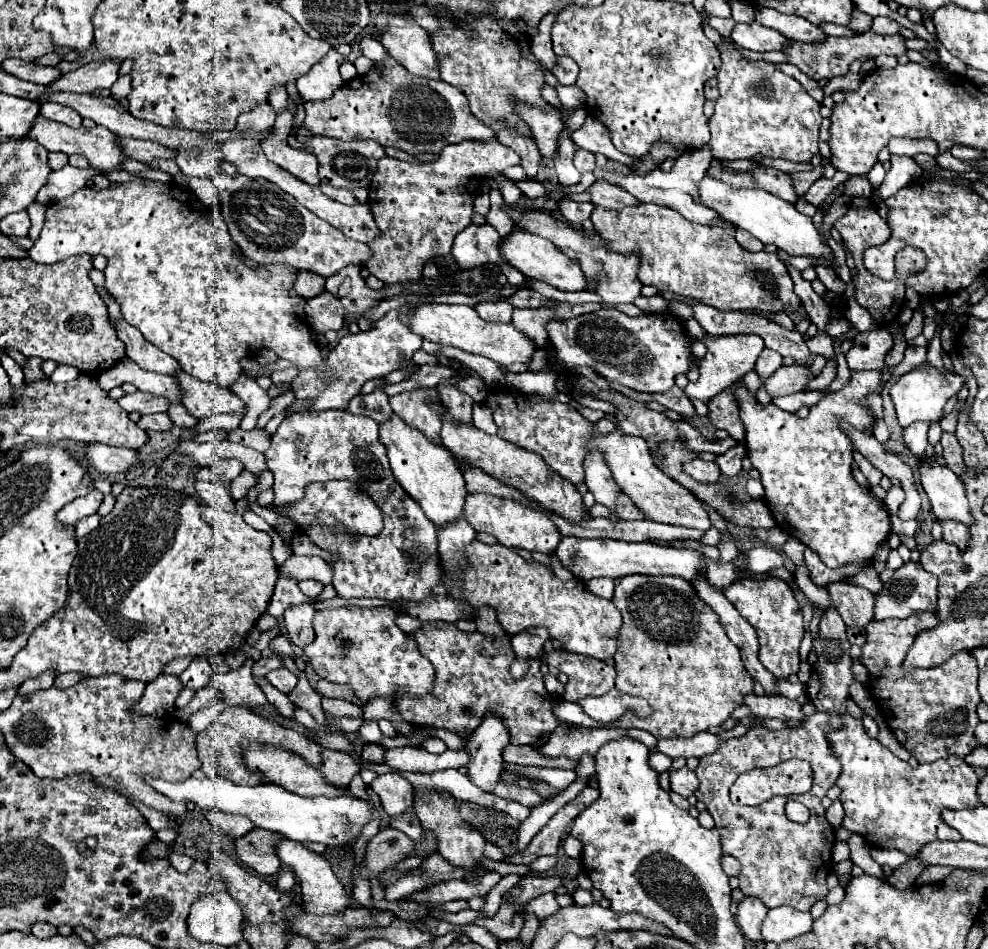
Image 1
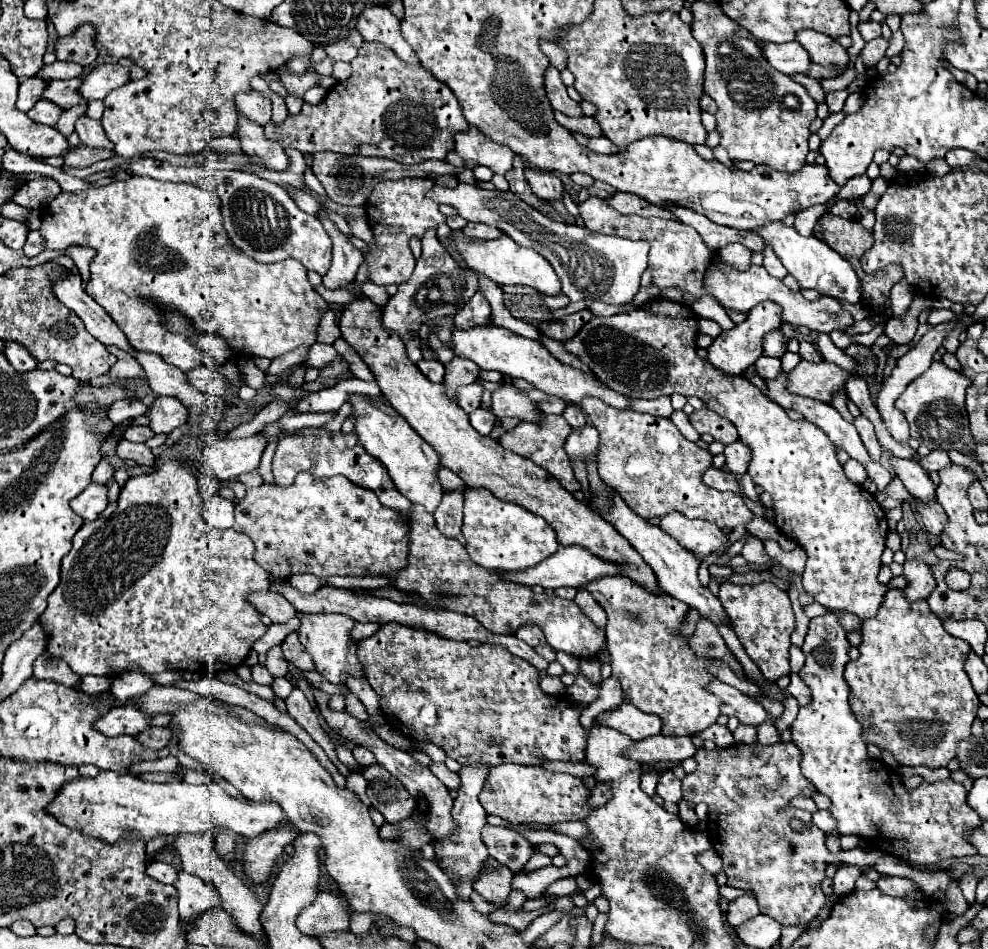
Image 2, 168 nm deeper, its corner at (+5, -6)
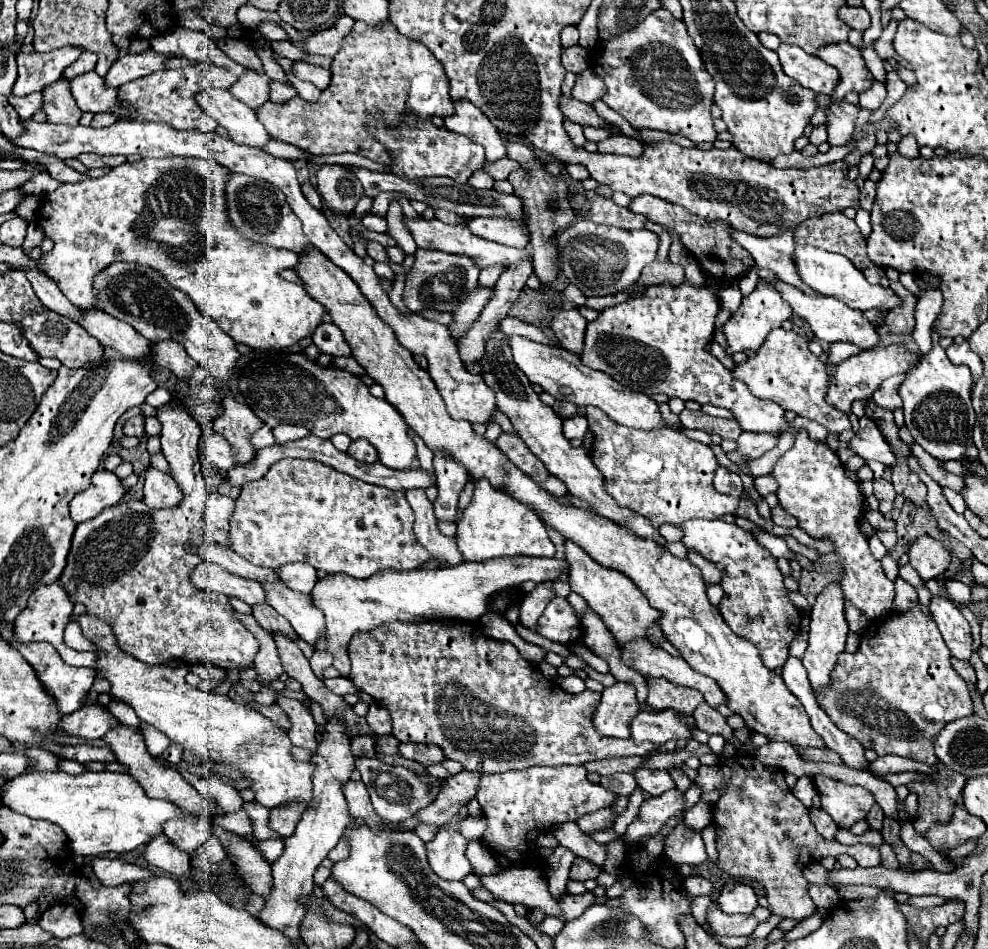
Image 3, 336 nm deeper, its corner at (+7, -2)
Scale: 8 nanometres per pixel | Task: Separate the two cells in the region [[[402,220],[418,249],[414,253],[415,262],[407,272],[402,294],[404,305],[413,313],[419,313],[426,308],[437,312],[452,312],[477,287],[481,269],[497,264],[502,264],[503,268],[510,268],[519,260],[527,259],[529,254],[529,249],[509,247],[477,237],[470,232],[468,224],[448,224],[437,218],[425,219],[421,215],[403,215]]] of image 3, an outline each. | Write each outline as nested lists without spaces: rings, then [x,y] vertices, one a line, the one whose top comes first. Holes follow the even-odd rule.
[[[403,215],[403,223],[409,229],[409,233],[413,236],[413,240],[417,245],[417,249],[441,251],[455,255],[468,256],[474,260],[480,269],[486,269],[492,265],[502,264],[503,268],[510,268],[513,264],[517,264],[519,260],[527,259],[529,249],[520,249],[509,247],[494,241],[487,241],[482,237],[477,237],[470,232],[468,224],[448,224],[439,221],[439,219],[425,219],[423,216],[407,217]]]
[[[423,249],[414,254],[416,259],[407,272],[402,294],[404,305],[410,312],[419,313],[426,308],[437,312],[452,312],[477,287],[481,269],[468,256]]]

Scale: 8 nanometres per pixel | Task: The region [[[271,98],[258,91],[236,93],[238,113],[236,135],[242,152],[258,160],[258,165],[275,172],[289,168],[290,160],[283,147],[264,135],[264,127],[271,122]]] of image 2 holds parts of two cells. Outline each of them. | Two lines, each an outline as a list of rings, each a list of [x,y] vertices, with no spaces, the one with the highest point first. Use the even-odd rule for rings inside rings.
[[[258,91],[236,93],[235,106],[238,116],[246,117],[249,121],[257,123],[260,127],[265,127],[271,122],[271,98],[262,95]]]
[[[238,116],[238,140],[242,152],[258,160],[258,165],[275,172],[289,168],[290,160],[283,147],[270,141],[264,135],[264,127],[249,121],[246,117]]]

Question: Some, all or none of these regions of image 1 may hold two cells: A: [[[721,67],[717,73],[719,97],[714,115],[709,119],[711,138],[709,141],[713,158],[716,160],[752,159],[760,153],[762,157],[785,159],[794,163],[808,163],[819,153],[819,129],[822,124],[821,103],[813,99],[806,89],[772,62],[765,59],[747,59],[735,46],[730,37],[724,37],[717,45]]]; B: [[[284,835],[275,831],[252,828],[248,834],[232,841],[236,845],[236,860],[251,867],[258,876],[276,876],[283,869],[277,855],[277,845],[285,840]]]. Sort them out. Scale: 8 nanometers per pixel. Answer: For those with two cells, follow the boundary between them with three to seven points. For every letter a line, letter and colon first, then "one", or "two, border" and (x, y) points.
A: one
B: one

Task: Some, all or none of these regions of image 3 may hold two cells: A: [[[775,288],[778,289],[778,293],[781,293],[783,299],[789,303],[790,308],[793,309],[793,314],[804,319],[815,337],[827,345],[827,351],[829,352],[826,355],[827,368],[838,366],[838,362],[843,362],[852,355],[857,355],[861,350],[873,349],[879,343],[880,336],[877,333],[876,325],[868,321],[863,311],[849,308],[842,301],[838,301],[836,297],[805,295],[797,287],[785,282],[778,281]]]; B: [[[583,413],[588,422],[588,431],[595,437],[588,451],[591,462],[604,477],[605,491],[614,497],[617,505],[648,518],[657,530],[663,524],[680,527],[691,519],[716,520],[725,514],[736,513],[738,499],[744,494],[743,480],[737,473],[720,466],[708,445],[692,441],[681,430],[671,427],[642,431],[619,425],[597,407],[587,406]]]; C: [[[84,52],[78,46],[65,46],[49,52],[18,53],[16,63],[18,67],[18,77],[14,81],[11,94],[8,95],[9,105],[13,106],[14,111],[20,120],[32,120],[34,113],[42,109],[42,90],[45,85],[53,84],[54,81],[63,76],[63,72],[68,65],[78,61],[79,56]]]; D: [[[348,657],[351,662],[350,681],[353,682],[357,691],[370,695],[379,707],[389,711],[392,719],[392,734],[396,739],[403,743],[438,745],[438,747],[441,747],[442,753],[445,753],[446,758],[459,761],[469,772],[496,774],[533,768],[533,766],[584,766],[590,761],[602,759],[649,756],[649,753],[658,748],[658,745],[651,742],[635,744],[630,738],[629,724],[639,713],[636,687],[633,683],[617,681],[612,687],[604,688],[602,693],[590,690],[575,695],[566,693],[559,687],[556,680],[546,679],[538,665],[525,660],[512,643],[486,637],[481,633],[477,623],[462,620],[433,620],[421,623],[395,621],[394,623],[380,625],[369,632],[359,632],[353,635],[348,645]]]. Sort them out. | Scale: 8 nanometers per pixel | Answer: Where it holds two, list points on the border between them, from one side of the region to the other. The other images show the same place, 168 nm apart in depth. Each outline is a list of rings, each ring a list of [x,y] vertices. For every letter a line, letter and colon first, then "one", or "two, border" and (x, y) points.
A: two, border (827, 345), (836, 341), (852, 342), (861, 349)
B: two, border (720, 466), (713, 473), (713, 486), (718, 492), (733, 496), (737, 500)
C: two, border (41, 92), (33, 91), (22, 96), (11, 94)
D: two, border (602, 693), (593, 710), (592, 725), (603, 735), (629, 738)

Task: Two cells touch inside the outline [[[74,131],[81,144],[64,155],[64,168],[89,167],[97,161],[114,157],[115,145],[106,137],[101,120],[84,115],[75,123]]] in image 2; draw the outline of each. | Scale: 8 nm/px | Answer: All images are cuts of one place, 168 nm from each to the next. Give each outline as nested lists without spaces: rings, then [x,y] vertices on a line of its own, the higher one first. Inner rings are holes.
[[[84,115],[75,123],[74,131],[78,133],[81,144],[88,145],[88,147],[94,149],[115,151],[115,145],[104,133],[101,120],[96,121]]]
[[[80,144],[67,155],[64,155],[64,168],[89,167],[97,161],[108,160],[112,157],[114,157],[114,152],[110,152],[110,150],[94,149],[88,145]]]

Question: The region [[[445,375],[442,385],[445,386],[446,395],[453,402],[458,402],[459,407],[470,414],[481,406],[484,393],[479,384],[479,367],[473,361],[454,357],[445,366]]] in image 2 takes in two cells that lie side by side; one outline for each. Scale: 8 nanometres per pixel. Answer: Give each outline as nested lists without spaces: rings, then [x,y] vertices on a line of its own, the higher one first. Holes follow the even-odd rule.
[[[456,356],[444,367],[442,385],[445,386],[447,397],[453,402],[458,402],[457,389],[478,382],[479,367],[473,361]]]
[[[479,382],[457,389],[459,407],[467,414],[474,412],[475,409],[481,406],[481,398],[484,391]]]

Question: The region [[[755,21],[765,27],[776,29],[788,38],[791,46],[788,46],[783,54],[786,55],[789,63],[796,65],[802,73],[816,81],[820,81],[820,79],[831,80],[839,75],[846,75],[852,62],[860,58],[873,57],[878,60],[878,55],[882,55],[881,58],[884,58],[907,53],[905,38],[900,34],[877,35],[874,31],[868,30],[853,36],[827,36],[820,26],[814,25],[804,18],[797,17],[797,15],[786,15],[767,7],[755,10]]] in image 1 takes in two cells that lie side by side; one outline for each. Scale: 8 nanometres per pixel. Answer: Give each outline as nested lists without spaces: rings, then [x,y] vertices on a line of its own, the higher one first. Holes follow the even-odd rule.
[[[764,7],[755,10],[755,21],[776,29],[790,41],[800,43],[823,43],[827,34],[821,27],[808,22],[797,15],[786,15],[771,8]]]
[[[868,30],[865,33],[855,34],[853,36],[827,36],[823,43],[800,43],[790,41],[791,46],[784,50],[789,63],[796,65],[802,73],[808,75],[816,81],[820,79],[831,80],[839,75],[846,75],[853,61],[864,57],[873,57],[878,60],[887,56],[898,56],[907,53],[905,47],[905,38],[900,34],[896,35],[877,35],[874,31]]]

